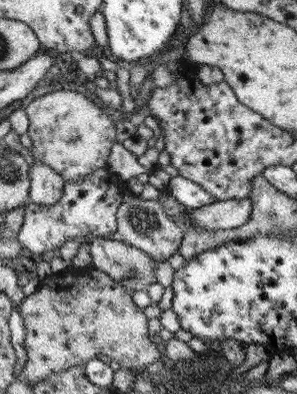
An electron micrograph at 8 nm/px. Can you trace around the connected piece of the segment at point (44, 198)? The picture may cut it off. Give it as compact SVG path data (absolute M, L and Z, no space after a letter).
M35 160L30 168L29 201L42 205L52 206L62 198L64 180L61 175L51 169L49 164Z

